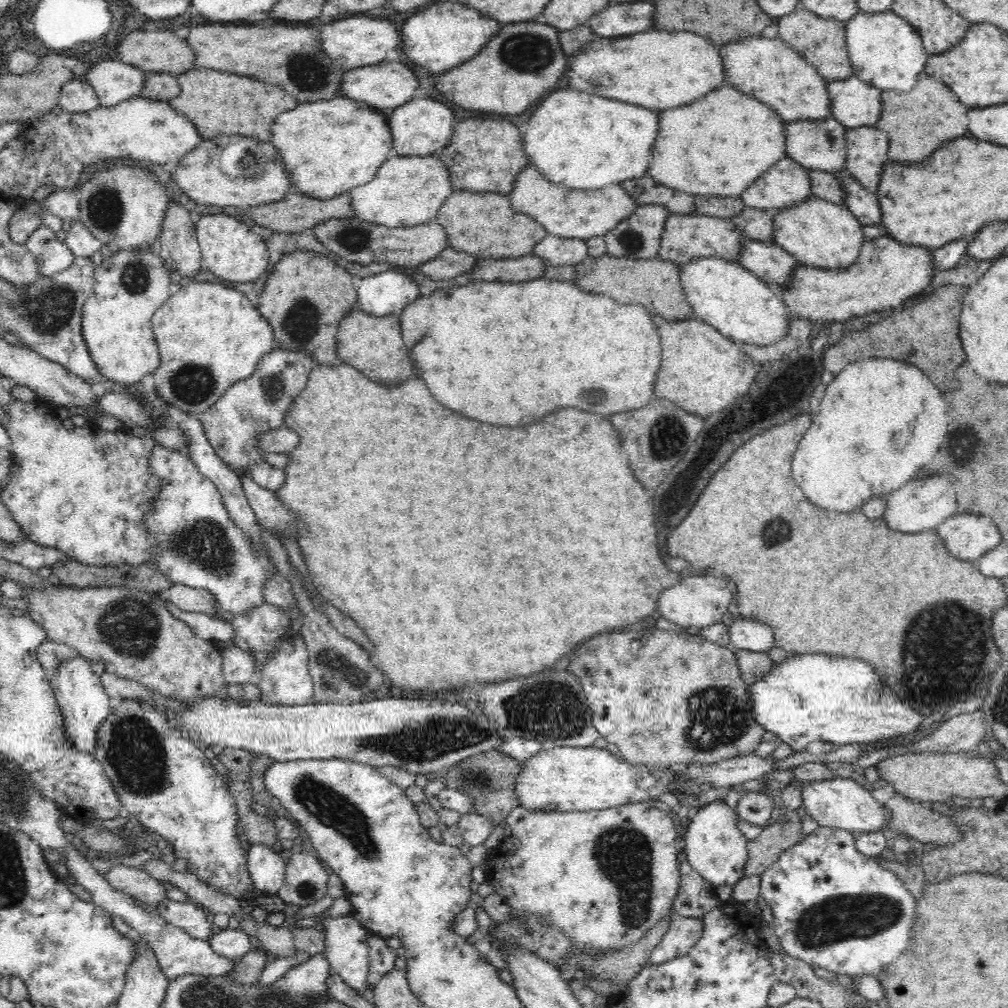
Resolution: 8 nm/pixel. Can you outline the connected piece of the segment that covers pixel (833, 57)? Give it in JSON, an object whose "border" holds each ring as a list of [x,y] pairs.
{"border":[[[799,7],[790,14],[779,17],[777,25],[779,37],[811,64],[827,83],[853,76],[845,43],[846,21],[820,18],[817,14]]]}

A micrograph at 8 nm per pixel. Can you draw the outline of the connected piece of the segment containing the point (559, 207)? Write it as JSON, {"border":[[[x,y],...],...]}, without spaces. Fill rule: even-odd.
{"border":[[[534,166],[522,168],[512,186],[514,188],[508,194],[510,208],[514,212],[524,212],[536,222],[540,222],[540,226],[546,228],[548,234],[563,238],[578,238],[586,241],[594,236],[604,236],[606,231],[618,226],[618,222],[628,218],[628,215],[632,214],[638,206],[621,185],[612,184],[596,190],[560,188],[546,182],[546,178],[542,178],[542,174],[534,170]]]}

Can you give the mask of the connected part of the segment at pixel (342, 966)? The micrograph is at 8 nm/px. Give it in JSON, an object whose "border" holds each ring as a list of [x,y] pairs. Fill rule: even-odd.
{"border":[[[351,913],[342,916],[324,917],[317,924],[324,933],[324,957],[329,962],[329,975],[340,976],[350,987],[358,990],[358,993],[371,997],[368,994],[369,990],[365,988],[365,986],[368,986],[369,977],[368,945],[370,933]]]}

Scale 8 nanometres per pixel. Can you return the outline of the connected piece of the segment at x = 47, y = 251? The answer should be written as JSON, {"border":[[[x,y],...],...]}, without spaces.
{"border":[[[43,226],[36,230],[26,244],[30,253],[40,264],[41,276],[56,274],[59,270],[64,270],[74,262],[74,255],[65,242],[58,240],[58,234],[49,227]]]}

